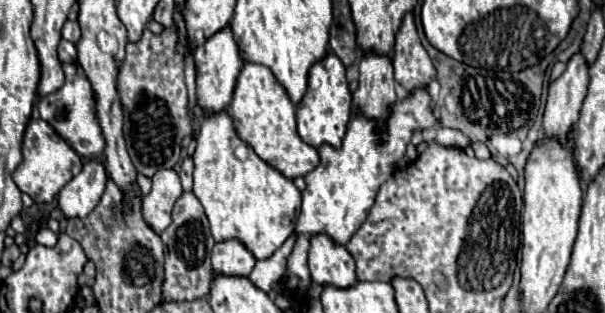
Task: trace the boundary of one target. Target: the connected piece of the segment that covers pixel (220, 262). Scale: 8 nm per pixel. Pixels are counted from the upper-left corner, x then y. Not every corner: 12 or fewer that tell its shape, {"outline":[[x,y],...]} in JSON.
{"outline":[[237,239],[217,243],[215,275],[249,277],[257,259]]}

